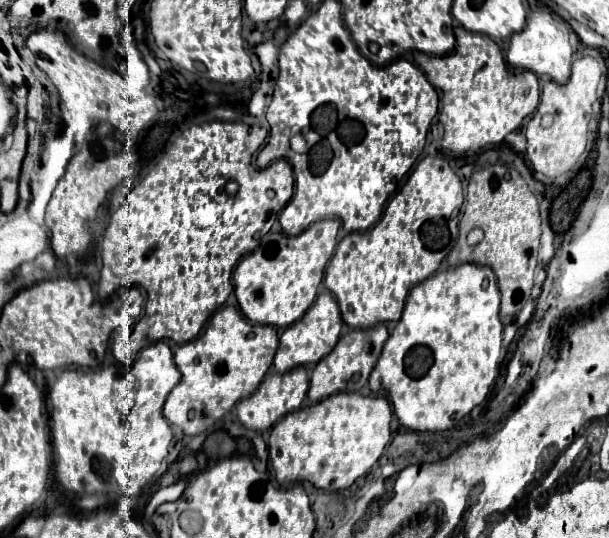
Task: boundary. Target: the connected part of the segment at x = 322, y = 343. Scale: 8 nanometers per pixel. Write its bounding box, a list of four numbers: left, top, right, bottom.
[274,292,342,374]

